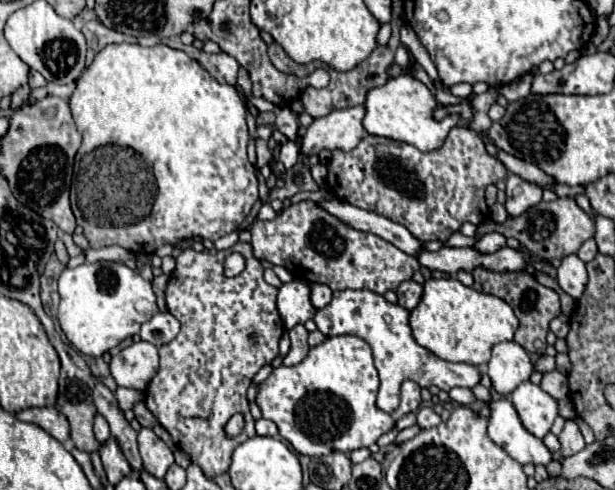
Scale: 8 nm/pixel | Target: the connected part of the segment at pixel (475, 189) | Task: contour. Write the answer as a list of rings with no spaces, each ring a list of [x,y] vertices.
[[[453,127],[445,137],[443,145],[439,149],[433,149],[431,153],[423,153],[409,143],[365,135],[353,151],[335,149],[327,169],[327,187],[333,191],[335,197],[405,225],[421,241],[447,241],[455,231],[459,231],[465,221],[471,221],[475,225],[483,223],[487,219],[483,205],[485,187],[503,181],[507,175],[505,165],[493,155],[489,155],[481,137],[467,127]]]

